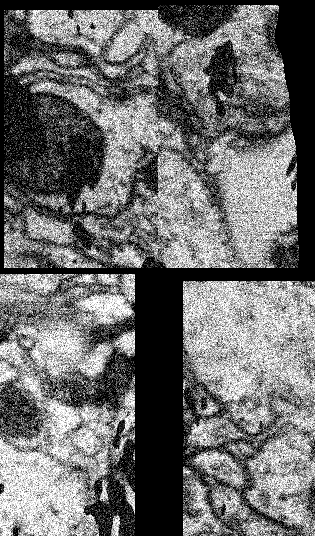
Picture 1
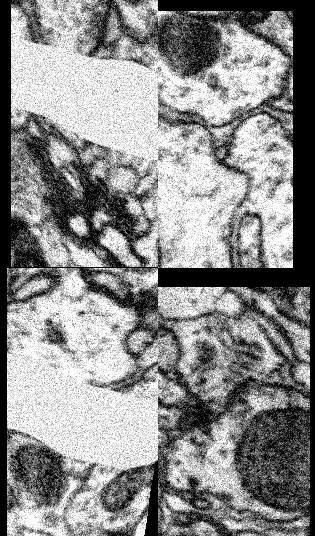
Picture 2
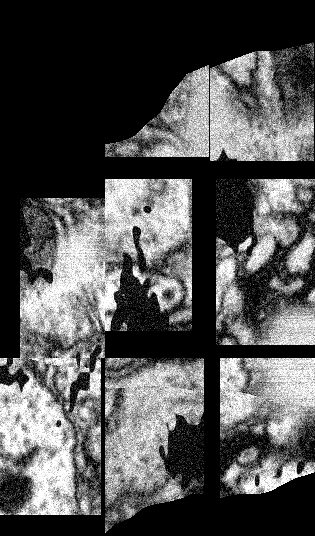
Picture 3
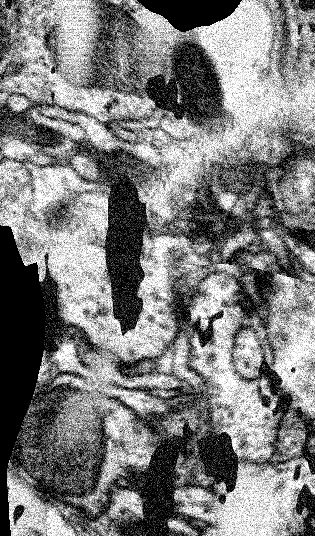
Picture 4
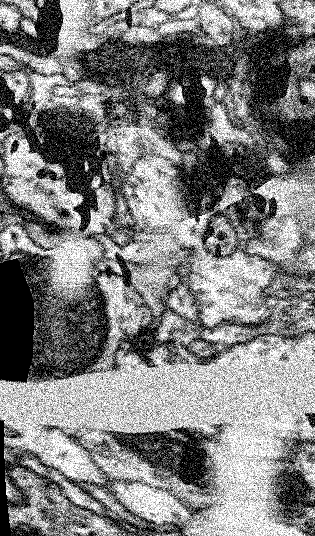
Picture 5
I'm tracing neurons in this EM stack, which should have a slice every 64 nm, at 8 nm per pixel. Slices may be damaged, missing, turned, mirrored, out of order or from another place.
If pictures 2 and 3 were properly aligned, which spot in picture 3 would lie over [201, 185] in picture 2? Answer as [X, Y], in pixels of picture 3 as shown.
[130, 430]

